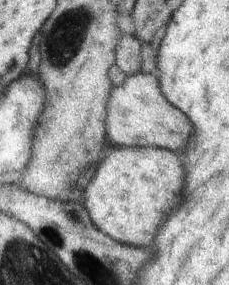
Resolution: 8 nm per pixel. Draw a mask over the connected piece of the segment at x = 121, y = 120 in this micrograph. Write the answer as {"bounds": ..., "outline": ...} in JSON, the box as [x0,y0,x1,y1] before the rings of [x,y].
{"bounds":[106,72,193,151],"outline":[[[141,72],[127,76],[122,87],[113,88],[107,106],[106,135],[110,143],[117,147],[139,146],[183,151],[189,137],[193,135],[193,125],[185,113],[177,111],[165,99],[157,77]]]}

